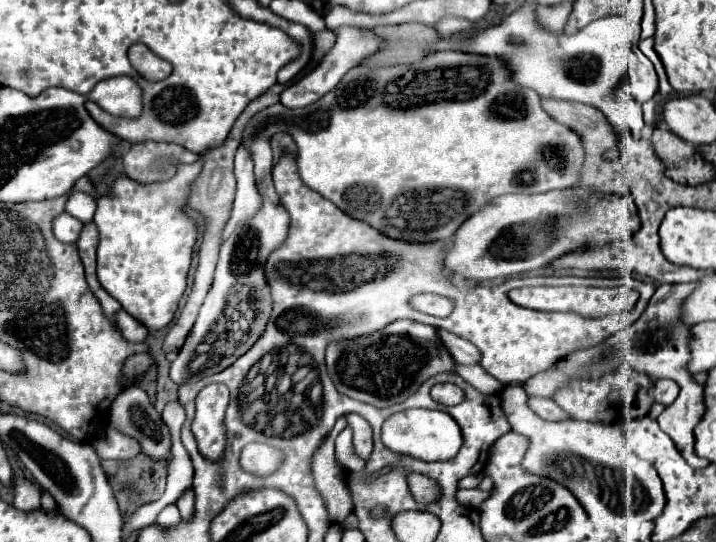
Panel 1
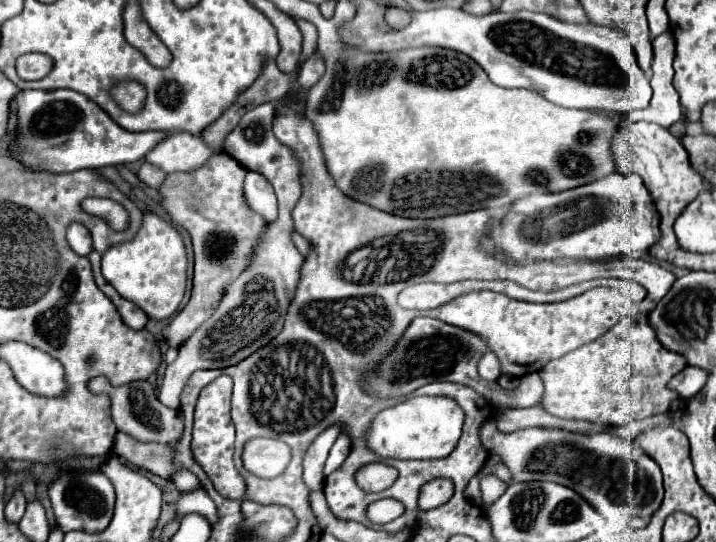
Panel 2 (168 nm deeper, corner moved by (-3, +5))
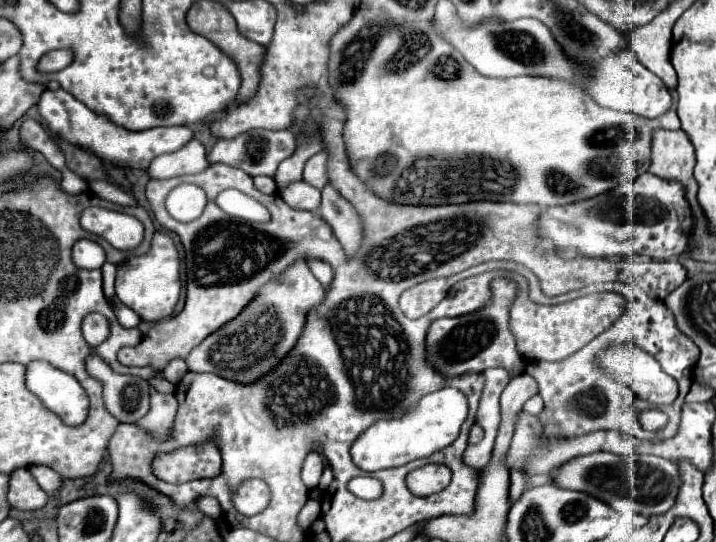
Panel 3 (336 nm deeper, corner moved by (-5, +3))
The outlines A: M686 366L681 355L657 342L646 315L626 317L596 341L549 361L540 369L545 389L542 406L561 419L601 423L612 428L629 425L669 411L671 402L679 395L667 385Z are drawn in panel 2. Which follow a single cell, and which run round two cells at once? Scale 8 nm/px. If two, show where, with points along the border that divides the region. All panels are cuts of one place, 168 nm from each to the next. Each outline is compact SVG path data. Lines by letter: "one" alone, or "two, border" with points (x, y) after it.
A: one

